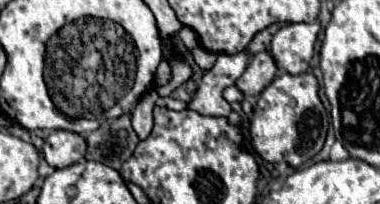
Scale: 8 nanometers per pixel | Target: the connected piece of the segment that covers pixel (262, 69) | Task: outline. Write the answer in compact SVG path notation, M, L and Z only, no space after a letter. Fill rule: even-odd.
M264 50L254 54L246 72L236 80L236 86L244 92L244 96L260 96L260 92L274 80L278 74L278 66L274 58Z

